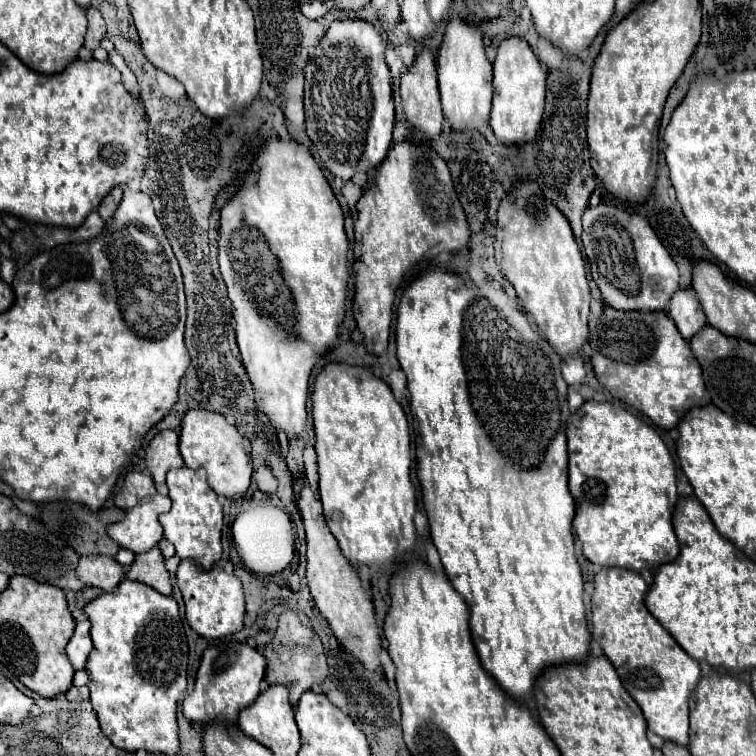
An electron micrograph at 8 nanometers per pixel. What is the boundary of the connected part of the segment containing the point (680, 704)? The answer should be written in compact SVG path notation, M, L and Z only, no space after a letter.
M603 567L599 573L595 573L593 585L595 585L595 591L591 597L593 639L601 645L605 657L617 669L617 675L621 677L623 687L641 707L647 727L667 741L689 745L689 695L697 687L697 681L701 679L699 661L689 657L679 647L679 643L675 643L673 637L663 629L663 625L649 613L649 609L643 603L643 597L647 593L647 583L637 571L629 571L621 567Z

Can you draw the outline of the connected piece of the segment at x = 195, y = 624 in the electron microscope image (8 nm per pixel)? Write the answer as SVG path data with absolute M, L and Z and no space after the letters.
M183 559L177 567L177 585L185 601L185 617L189 625L207 641L221 639L237 633L245 621L245 599L243 583L233 573L225 573L223 567L215 565L211 571L201 569L195 561Z

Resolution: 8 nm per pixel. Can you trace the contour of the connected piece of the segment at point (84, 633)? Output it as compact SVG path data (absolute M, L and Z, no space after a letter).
M89 621L77 623L77 629L75 629L73 637L71 637L69 643L67 643L67 657L69 657L71 665L73 665L77 671L79 671L79 669L85 669L87 655L89 655L91 649L93 649L89 629L91 629L91 623L89 623Z

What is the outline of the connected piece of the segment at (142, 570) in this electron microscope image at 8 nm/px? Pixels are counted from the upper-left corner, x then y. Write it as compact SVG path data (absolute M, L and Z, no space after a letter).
M153 547L145 553L139 553L129 569L125 569L125 577L131 581L141 581L163 595L171 595L171 579L169 571L163 565L163 555L159 547Z

